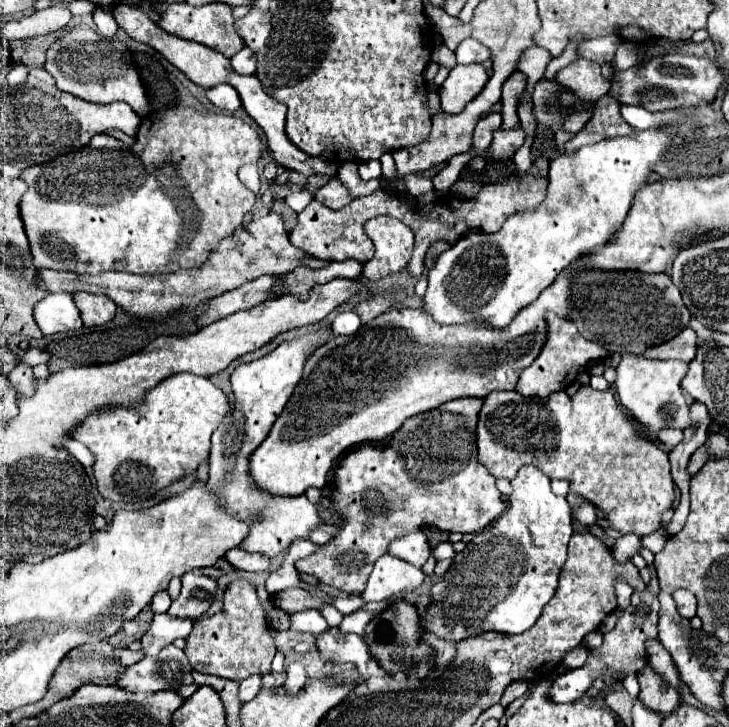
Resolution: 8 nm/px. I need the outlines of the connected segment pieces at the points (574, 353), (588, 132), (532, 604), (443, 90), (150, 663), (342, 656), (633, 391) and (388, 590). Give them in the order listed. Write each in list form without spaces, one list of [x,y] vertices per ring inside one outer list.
[[[545,313],[547,321],[547,341],[539,353],[539,357],[521,373],[517,391],[525,397],[547,397],[553,391],[567,389],[567,381],[575,381],[575,377],[585,371],[595,361],[603,361],[609,353],[595,341],[587,341],[579,335],[575,325],[555,313]]]
[[[603,95],[595,103],[595,115],[591,117],[591,121],[585,125],[583,131],[579,131],[575,135],[575,139],[571,139],[565,144],[564,151],[573,153],[583,145],[599,143],[601,139],[619,137],[619,135],[635,137],[635,135],[629,135],[629,131],[633,131],[633,127],[623,121],[619,107],[621,105],[619,105],[619,101],[615,101],[615,97]]]
[[[525,465],[519,469],[517,477],[511,479],[511,485],[513,485],[513,493],[509,497],[509,503],[507,509],[501,513],[501,517],[489,527],[489,531],[481,531],[481,535],[475,535],[473,541],[467,543],[467,547],[457,553],[453,557],[453,567],[449,569],[449,573],[445,577],[439,579],[439,583],[433,585],[433,603],[431,607],[427,609],[427,621],[429,625],[425,625],[423,629],[425,631],[431,631],[435,633],[437,637],[441,639],[447,639],[447,641],[461,641],[461,639],[467,639],[467,637],[473,637],[473,635],[479,635],[479,633],[485,633],[485,631],[497,631],[497,633],[523,633],[527,631],[529,627],[535,625],[535,621],[539,619],[543,607],[547,605],[547,601],[553,597],[555,589],[557,589],[557,579],[559,579],[559,573],[561,573],[561,567],[565,563],[565,557],[567,557],[567,543],[569,543],[569,537],[571,537],[571,507],[567,503],[565,497],[557,497],[551,487],[549,487],[549,477],[539,473],[537,467],[533,465]]]
[[[457,65],[451,69],[445,83],[439,87],[443,111],[449,115],[461,113],[465,105],[483,91],[487,79],[489,75],[483,65]]]
[[[167,645],[155,657],[143,657],[131,667],[125,667],[115,681],[123,691],[163,691],[189,685],[189,661],[181,649]]]
[[[329,627],[321,635],[317,635],[317,649],[323,661],[331,661],[333,665],[339,663],[355,663],[361,671],[369,659],[367,645],[359,635],[341,633],[339,627]]]
[[[623,355],[615,371],[617,371],[617,379],[613,383],[613,389],[619,399],[619,405],[625,409],[625,413],[631,419],[635,419],[645,427],[643,431],[645,439],[657,441],[661,429],[673,427],[683,431],[687,429],[687,425],[691,425],[689,405],[681,393],[681,379],[687,373],[687,363],[673,359],[653,361],[637,355]]]
[[[383,555],[377,559],[373,573],[363,591],[363,599],[369,601],[387,601],[403,591],[413,591],[423,583],[425,575],[419,567],[397,559],[393,555]]]

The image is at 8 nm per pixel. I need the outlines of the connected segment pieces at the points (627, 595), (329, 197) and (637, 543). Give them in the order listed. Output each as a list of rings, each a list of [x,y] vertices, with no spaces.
[[[621,581],[621,583],[617,585],[617,601],[619,601],[619,609],[625,609],[625,607],[631,603],[631,595],[633,595],[633,589],[631,589],[625,581]]]
[[[331,179],[327,185],[323,185],[317,193],[315,199],[331,209],[341,209],[345,207],[353,197],[347,193],[347,189],[343,187],[343,183],[339,179]]]
[[[623,535],[621,539],[615,541],[613,555],[621,563],[621,561],[629,561],[633,555],[639,555],[641,549],[643,549],[641,537],[637,537],[637,535]]]

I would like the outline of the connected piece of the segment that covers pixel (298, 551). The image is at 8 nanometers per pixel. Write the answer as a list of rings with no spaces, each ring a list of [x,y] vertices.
[[[299,539],[299,541],[295,541],[295,543],[289,545],[289,549],[287,549],[287,553],[285,553],[285,559],[283,559],[283,565],[295,567],[295,561],[297,561],[297,559],[311,555],[315,549],[317,549],[315,543],[311,543],[311,541],[301,541],[301,539]]]

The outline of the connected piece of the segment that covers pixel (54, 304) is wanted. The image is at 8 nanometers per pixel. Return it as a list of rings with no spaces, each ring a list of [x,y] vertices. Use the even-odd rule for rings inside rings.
[[[51,293],[35,305],[35,321],[43,335],[81,329],[83,321],[71,293]]]

